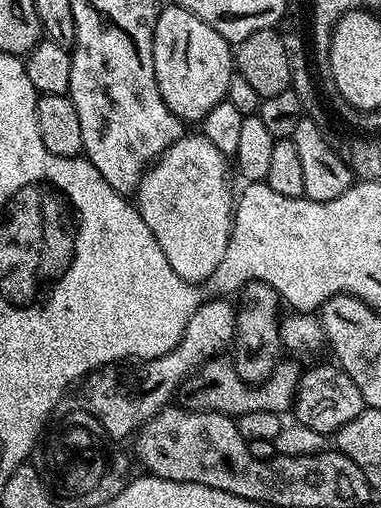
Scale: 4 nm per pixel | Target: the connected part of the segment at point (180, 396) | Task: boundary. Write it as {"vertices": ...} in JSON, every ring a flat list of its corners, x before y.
{"vertices":[[214,359,206,361,204,365,200,365,194,373,179,388,175,398,176,404,183,409,191,411,211,411,212,413,222,413,234,419,247,415,251,411,271,411,272,413,288,414,293,407,293,400,297,398,297,384,301,381,303,372,302,366,297,366,296,360,282,360,275,368,273,374,270,375,262,385,248,385,246,381,241,379,237,374,237,369,233,366,232,360]]}

